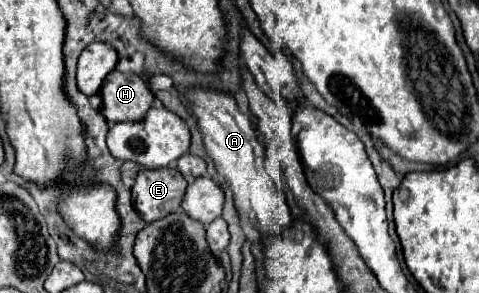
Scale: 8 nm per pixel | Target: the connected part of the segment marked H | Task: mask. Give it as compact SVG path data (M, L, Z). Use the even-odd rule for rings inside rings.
M113 70L101 88L103 96L103 116L109 122L123 122L123 120L141 120L145 118L147 110L151 108L155 96L147 88L145 80L133 72L119 72Z

